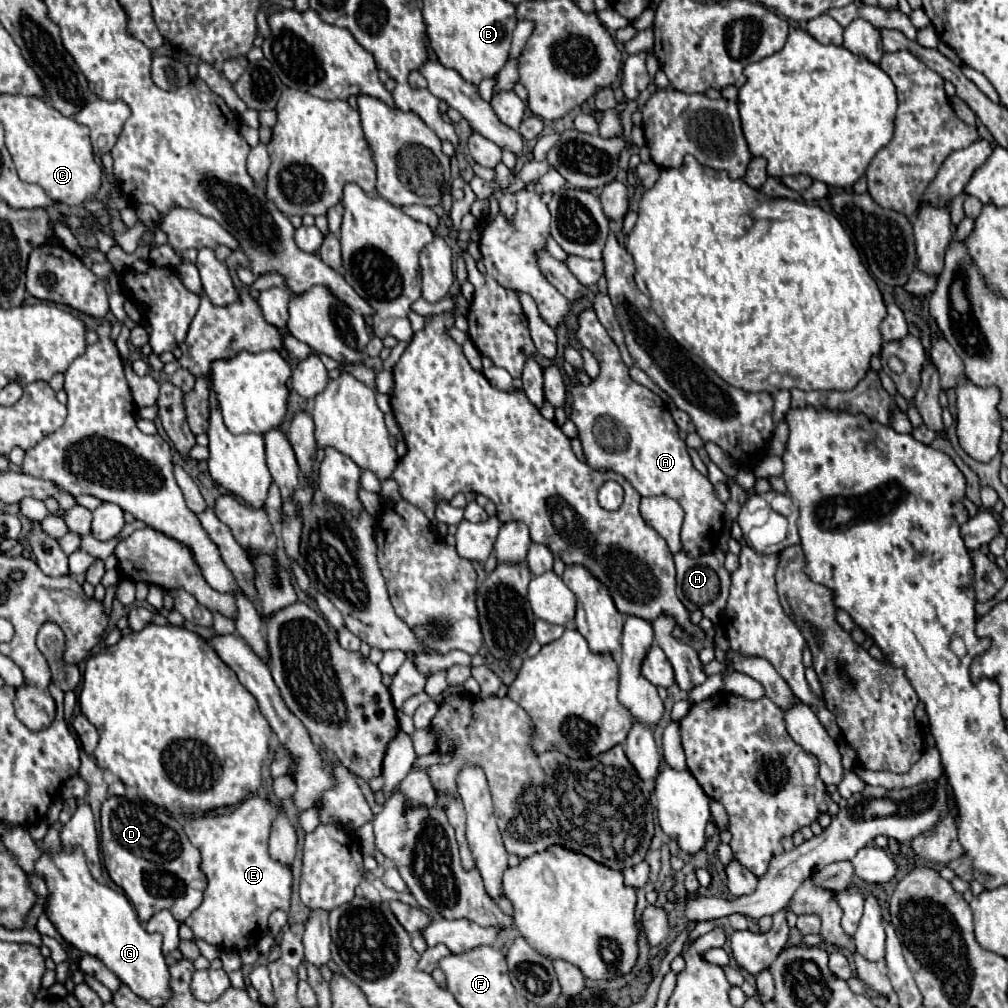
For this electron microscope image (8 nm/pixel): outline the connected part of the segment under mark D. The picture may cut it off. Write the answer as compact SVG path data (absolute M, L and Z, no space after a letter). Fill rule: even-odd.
M109 796L101 806L101 852L109 878L123 888L141 922L157 910L171 910L183 922L201 902L207 878L201 870L201 854L189 842L183 826L163 808L141 798ZM171 830L171 836L165 834Z

